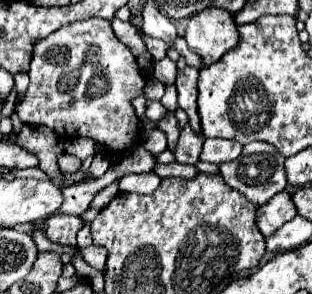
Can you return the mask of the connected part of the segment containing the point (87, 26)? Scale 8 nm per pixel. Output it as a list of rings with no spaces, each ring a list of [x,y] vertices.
[[[84,19],[60,27],[48,39],[36,43],[36,51],[30,63],[30,87],[26,97],[18,105],[16,113],[26,125],[42,125],[56,133],[60,139],[86,137],[100,143],[104,149],[120,153],[140,143],[140,119],[134,113],[132,99],[144,93],[148,83],[136,55],[114,35],[112,21],[108,19]]]

